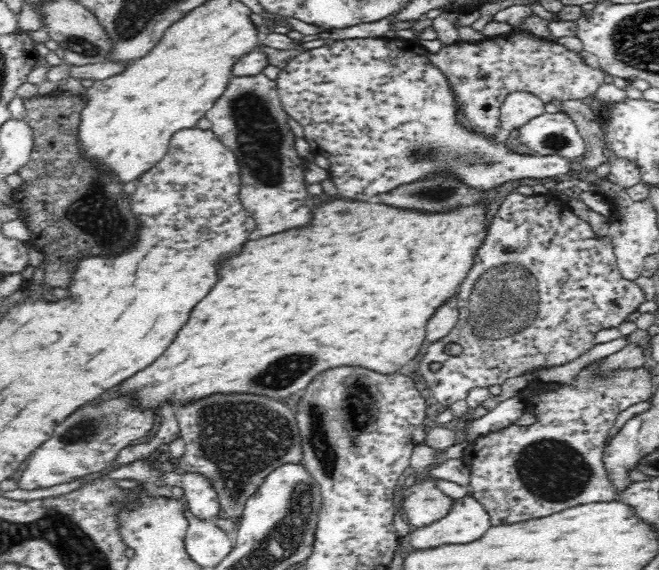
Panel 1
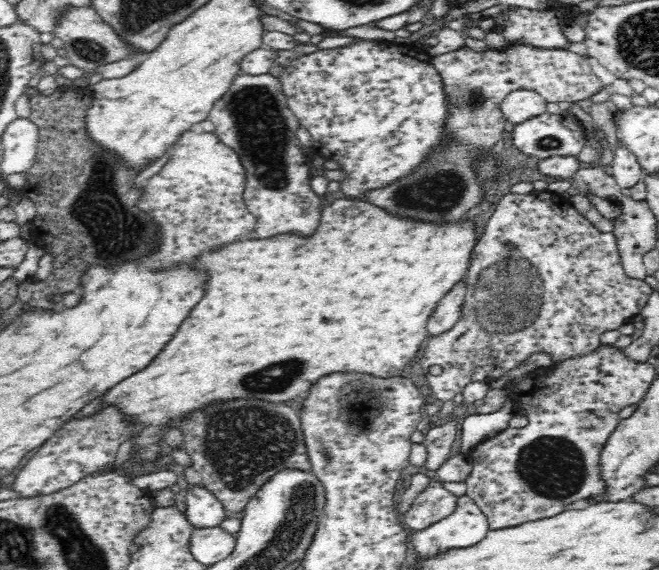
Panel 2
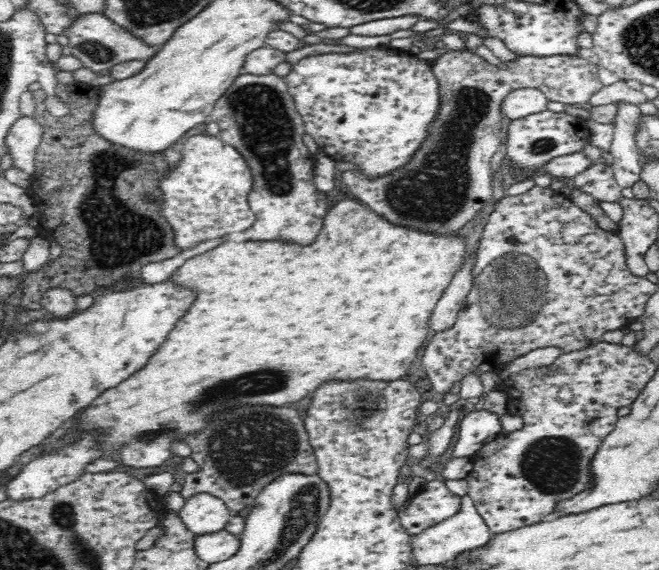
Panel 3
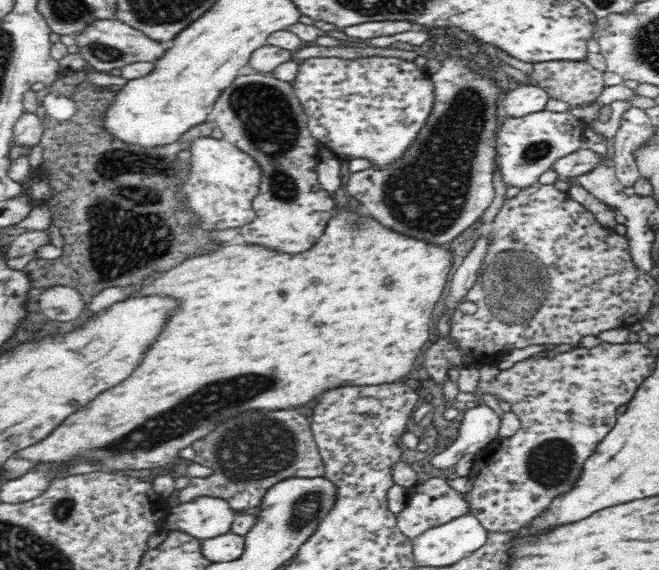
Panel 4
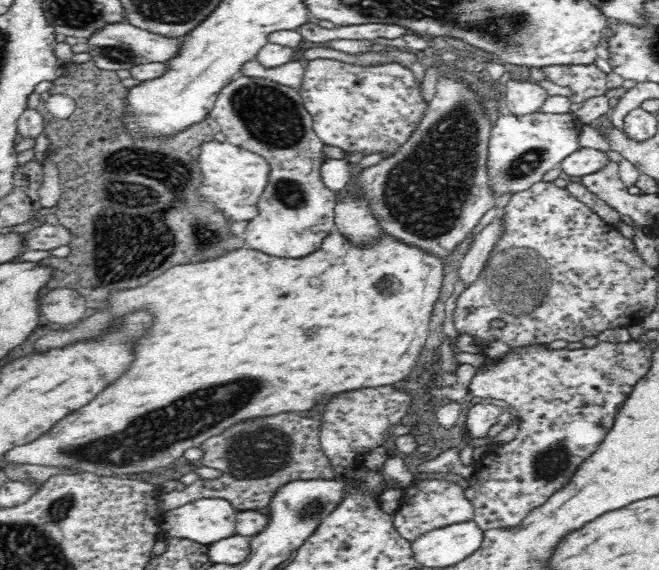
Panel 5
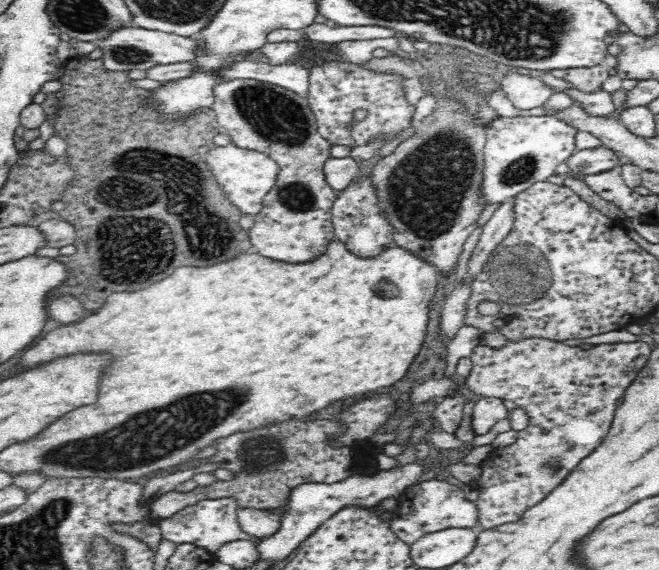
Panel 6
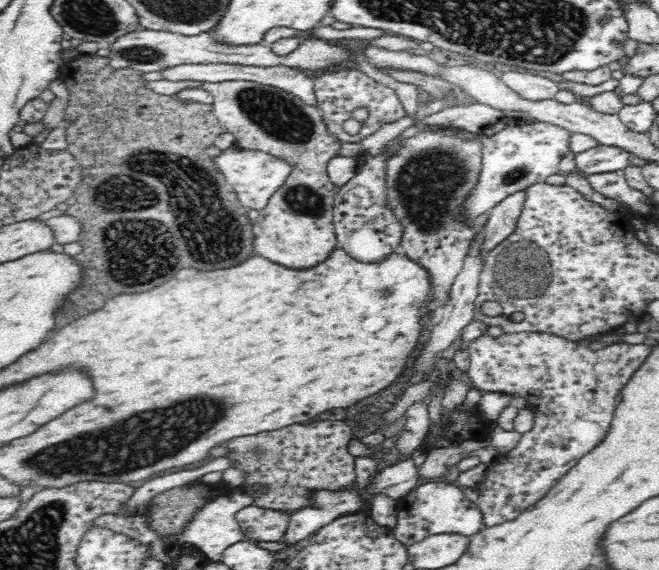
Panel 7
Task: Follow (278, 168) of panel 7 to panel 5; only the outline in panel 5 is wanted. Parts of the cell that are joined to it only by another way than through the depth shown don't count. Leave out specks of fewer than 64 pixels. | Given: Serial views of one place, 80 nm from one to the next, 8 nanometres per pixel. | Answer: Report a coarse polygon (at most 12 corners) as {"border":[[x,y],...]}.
{"border":[[226,142],[202,146],[202,193],[250,221],[270,182],[268,159]]}

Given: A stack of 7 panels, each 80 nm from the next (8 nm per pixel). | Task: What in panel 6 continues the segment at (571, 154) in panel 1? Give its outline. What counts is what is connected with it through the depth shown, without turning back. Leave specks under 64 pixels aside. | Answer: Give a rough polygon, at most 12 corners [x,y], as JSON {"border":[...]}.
{"border":[[546,116],[486,126],[481,204],[546,182],[576,130]]}

